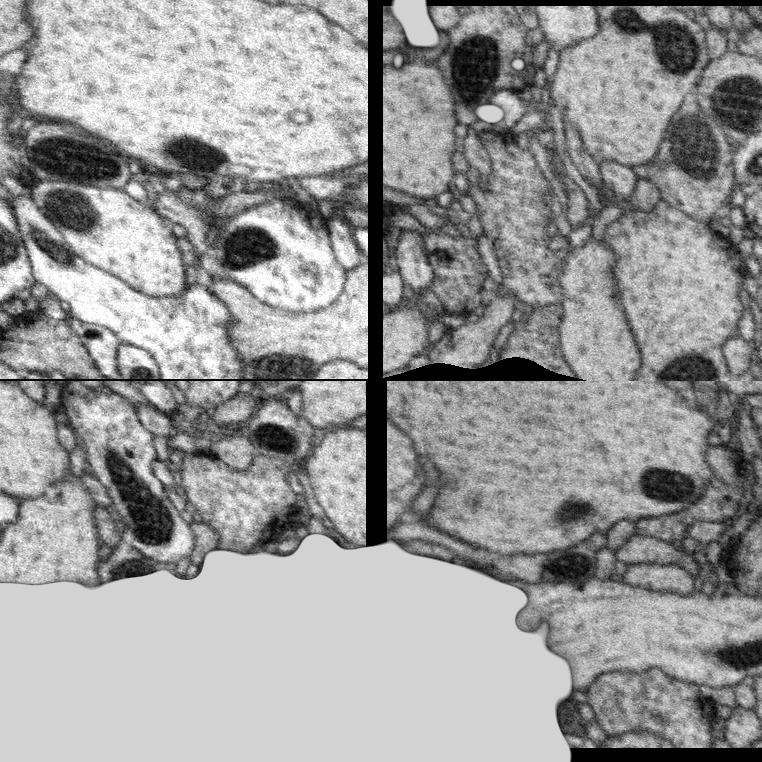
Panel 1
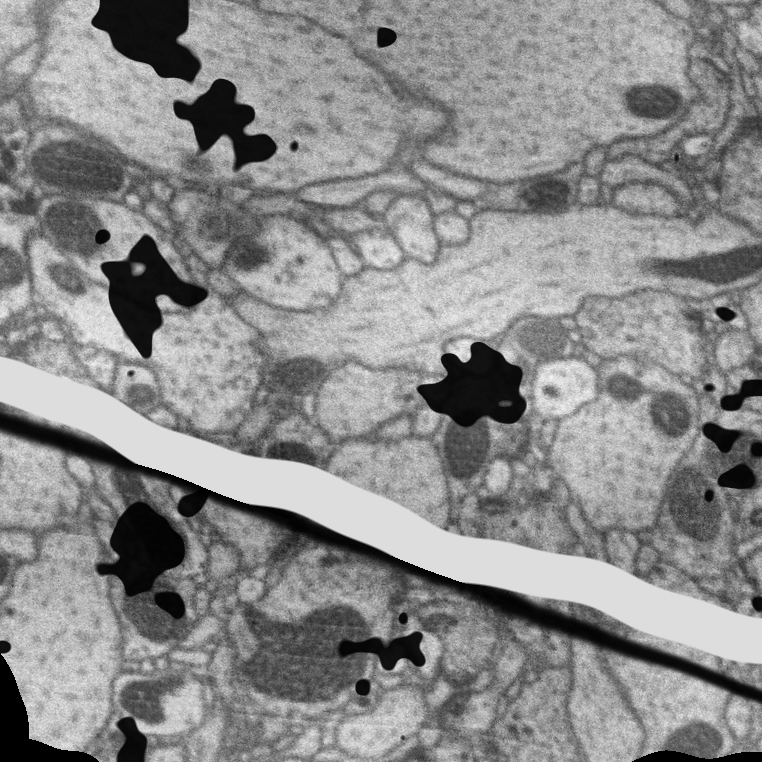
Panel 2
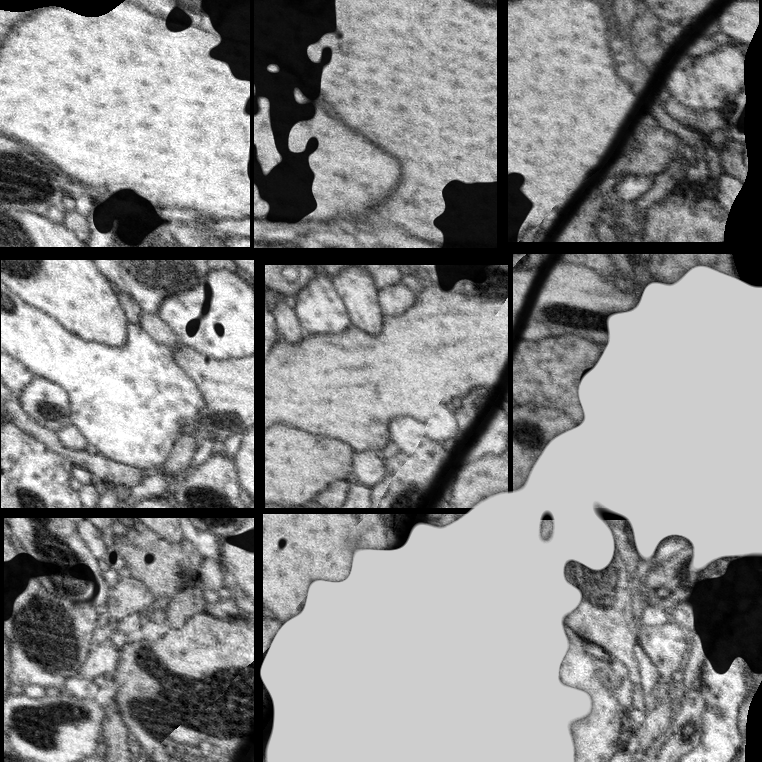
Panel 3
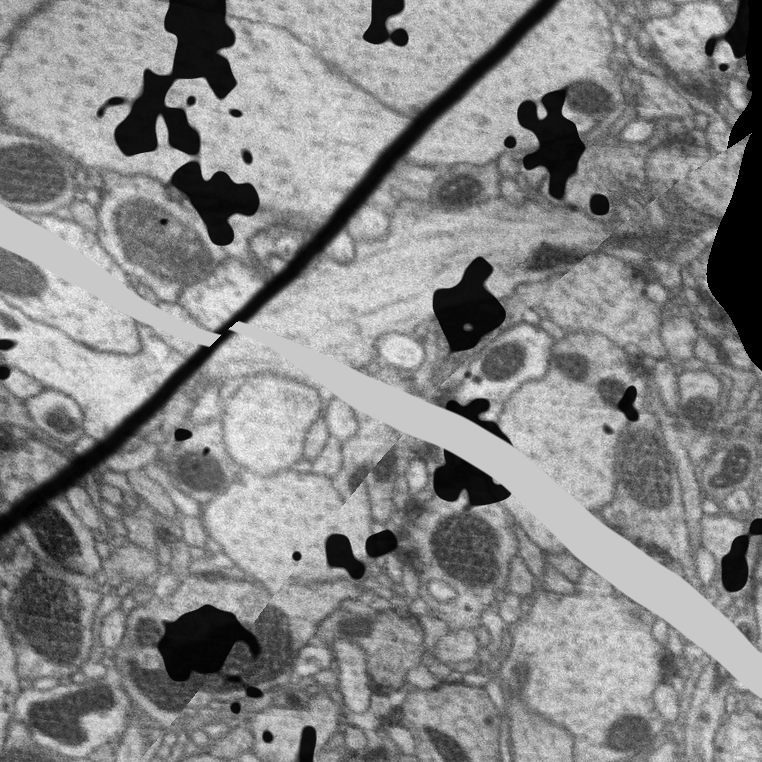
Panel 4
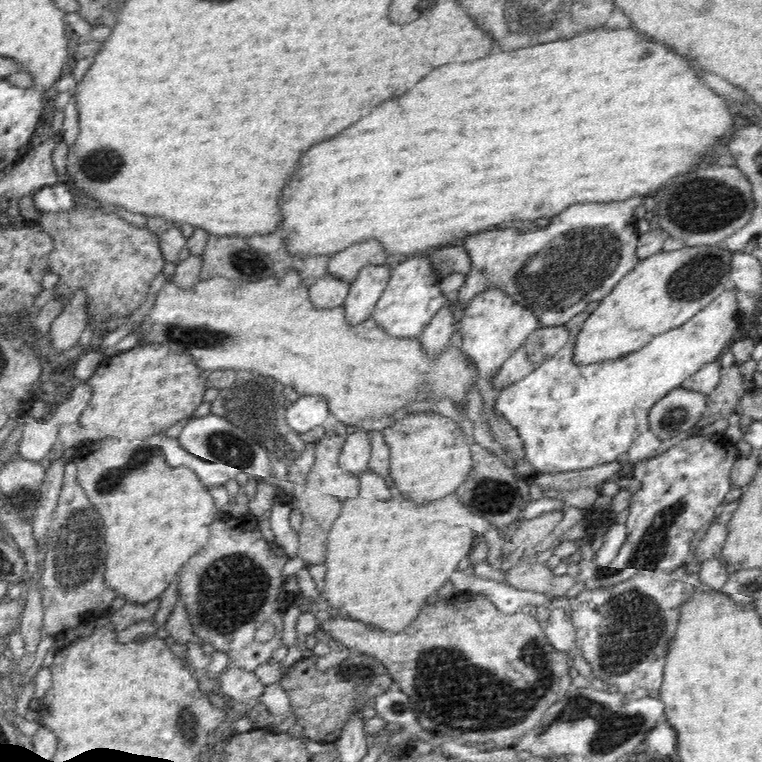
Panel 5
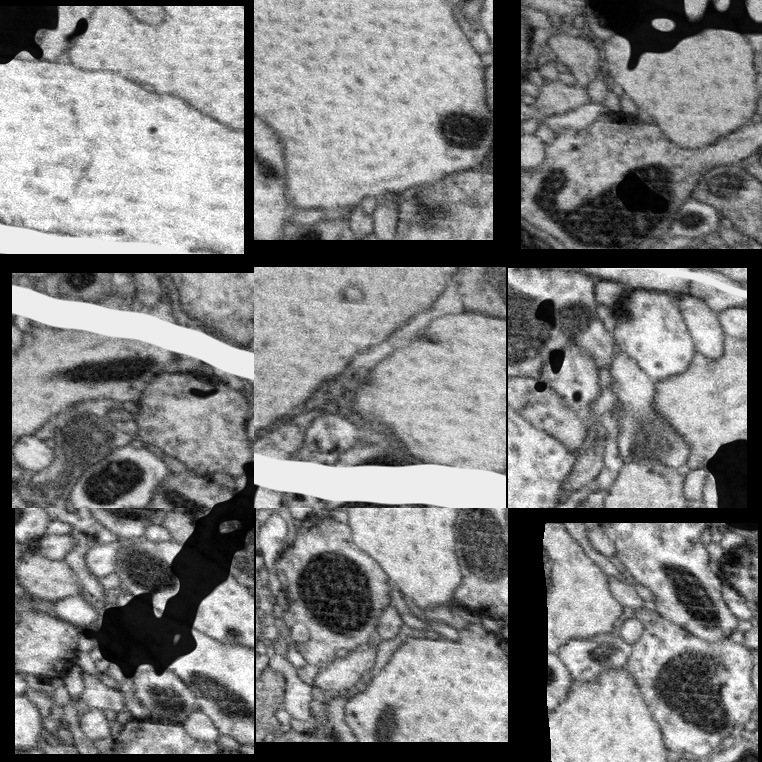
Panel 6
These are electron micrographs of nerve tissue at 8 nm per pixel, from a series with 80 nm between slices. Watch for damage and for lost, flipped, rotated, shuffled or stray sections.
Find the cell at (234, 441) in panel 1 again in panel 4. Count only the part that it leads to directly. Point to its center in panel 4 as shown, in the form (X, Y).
(153, 493)

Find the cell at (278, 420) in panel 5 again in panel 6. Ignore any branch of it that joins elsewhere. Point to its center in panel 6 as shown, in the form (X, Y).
(82, 440)

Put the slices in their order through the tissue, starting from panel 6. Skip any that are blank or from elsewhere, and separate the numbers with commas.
6, 5, 4, 3, 2, 1

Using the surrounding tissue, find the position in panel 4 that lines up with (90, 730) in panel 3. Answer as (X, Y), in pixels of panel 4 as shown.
(105, 715)

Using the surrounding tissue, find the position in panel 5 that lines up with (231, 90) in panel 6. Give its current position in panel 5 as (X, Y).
(325, 99)

